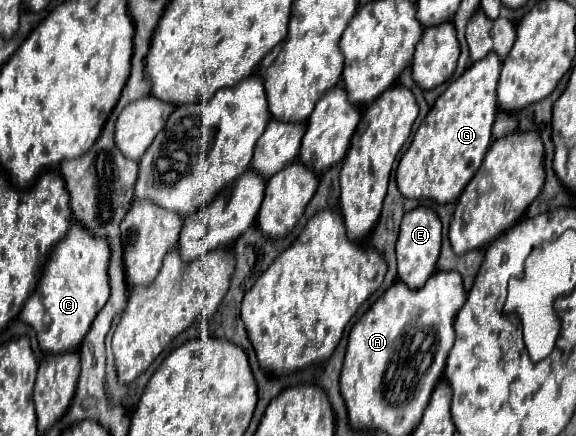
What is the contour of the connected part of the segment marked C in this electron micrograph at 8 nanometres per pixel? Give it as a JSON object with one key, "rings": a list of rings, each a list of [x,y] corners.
{"rings":[[[78,222],[72,224],[64,240],[60,240],[60,244],[52,250],[36,292],[28,298],[20,312],[20,320],[36,330],[38,344],[44,352],[56,354],[78,350],[82,338],[92,326],[92,320],[110,296],[108,254],[108,242],[94,238]]]}

